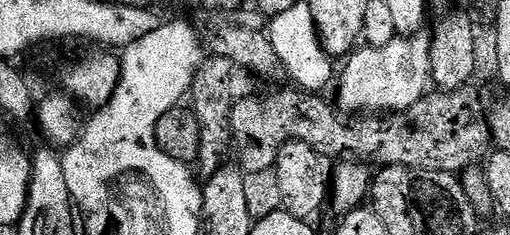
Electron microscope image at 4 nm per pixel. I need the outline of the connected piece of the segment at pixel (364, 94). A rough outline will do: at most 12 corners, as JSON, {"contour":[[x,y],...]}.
{"contour":[[432,44],[365,45],[340,80],[344,112],[408,110],[429,93]]}

